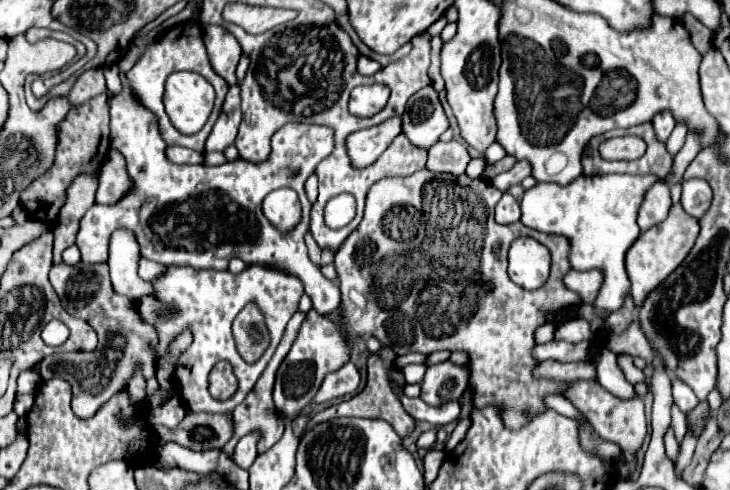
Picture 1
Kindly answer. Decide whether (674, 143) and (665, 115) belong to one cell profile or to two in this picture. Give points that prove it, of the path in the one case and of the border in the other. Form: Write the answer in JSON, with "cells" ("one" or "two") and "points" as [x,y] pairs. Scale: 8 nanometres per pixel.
{"cells":"two","points":[[666,143],[666,140],[670,137],[670,134],[675,130],[677,121]]}

